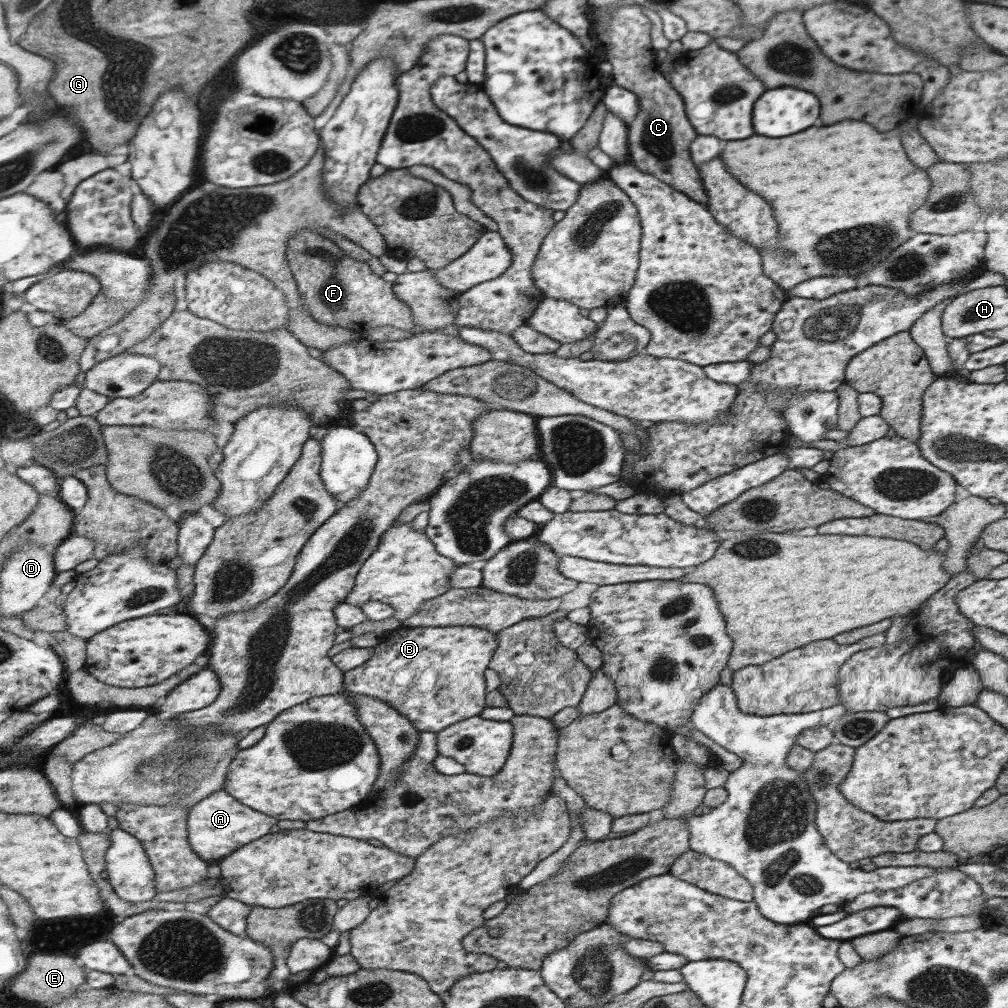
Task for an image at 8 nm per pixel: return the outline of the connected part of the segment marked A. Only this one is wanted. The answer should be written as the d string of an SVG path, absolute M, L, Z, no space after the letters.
M225 789L214 792L192 807L187 824L191 846L211 865L219 864L238 848L275 831L277 820L239 802Z

